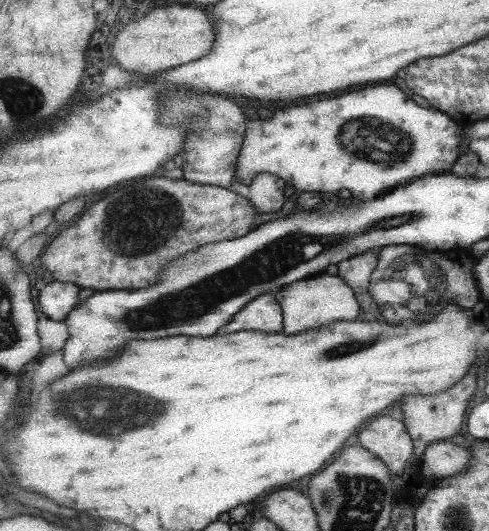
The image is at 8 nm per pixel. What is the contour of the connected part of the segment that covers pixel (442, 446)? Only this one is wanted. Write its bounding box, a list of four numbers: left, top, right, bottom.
[418,440,468,478]

